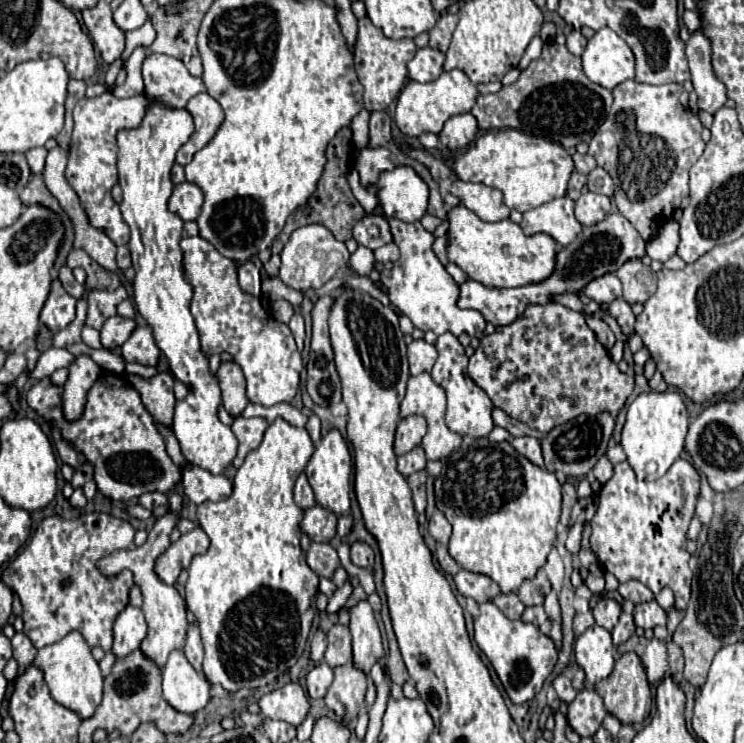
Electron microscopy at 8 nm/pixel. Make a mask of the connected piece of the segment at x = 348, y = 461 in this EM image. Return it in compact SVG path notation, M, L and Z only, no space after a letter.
M331 428L321 438L321 444L315 448L315 452L313 452L313 456L311 456L311 460L305 468L305 474L309 478L309 484L315 492L315 500L317 500L319 506L323 506L327 510L333 510L337 516L343 516L343 514L350 511L352 469L353 461L347 442L343 440L343 436L339 434L337 428Z

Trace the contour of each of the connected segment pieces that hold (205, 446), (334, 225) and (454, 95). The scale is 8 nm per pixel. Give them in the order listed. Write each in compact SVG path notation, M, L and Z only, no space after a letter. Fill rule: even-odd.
M151 104L143 124L135 130L121 130L117 134L117 168L119 184L123 188L121 214L131 228L131 260L135 268L135 304L139 314L153 330L159 350L165 354L169 368L181 380L189 394L177 402L173 432L181 444L183 456L211 474L223 474L237 452L237 438L229 426L221 424L217 410L221 406L219 378L209 370L209 356L201 350L195 320L189 312L193 286L183 272L183 252L179 248L183 220L167 210L167 200L173 190L171 166L175 164L177 150L191 138L193 120L187 110L167 110Z
M341 128L337 132L337 136L331 140L329 148L327 148L327 166L325 166L325 174L321 176L319 180L319 186L317 190L313 192L313 196L307 200L307 204L299 210L295 210L289 218L287 218L287 224L285 224L285 230L283 234L277 238L277 242L273 244L273 254L279 254L283 244L289 240L289 234L301 226L307 226L311 222L323 222L333 234L337 240L347 240L351 238L351 230L353 226L365 216L365 210L361 208L361 204L357 202L357 198L353 198L353 192L349 188L349 182L347 182L347 174L349 170L353 168L353 162L357 158L357 150L355 150L355 144L353 144L353 132L351 128Z
M451 70L443 72L437 80L421 84L421 82L409 82L397 100L397 110L395 110L395 124L397 128L407 134L407 136L421 136L423 132L439 134L443 130L443 124L457 114L471 112L471 108L477 102L477 88L471 84L471 80L465 76L461 70Z

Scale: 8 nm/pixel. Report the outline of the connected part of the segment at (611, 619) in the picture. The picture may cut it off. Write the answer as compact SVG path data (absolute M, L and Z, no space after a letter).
M611 598L599 600L597 606L593 608L593 618L595 618L595 622L597 622L601 628L605 628L605 630L613 630L613 626L617 624L619 614L621 614L621 606L619 606L615 600L611 600Z

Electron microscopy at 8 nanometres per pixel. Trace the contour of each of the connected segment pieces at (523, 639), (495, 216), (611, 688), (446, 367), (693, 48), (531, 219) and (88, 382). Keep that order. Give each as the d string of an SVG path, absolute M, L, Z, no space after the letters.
M493 600L479 604L479 616L475 618L475 642L479 650L491 660L491 666L495 668L507 696L515 704L529 702L543 688L543 682L549 678L557 664L555 642L535 624L509 620Z
M455 180L451 193L457 196L465 207L479 214L479 218L485 222L497 222L509 218L509 208L505 206L503 194L497 188Z
M635 652L623 654L615 662L615 668L613 668L611 676L601 680L599 684L595 684L595 690L603 698L607 712L617 716L623 724L641 724L650 715L653 703L651 686L647 682L645 668L643 668L643 664L641 664L641 660L639 660L639 656Z
M445 332L437 338L435 348L437 348L439 356L437 356L437 362L431 370L431 376L447 392L447 416L445 416L445 420L447 420L449 430L453 430L461 436L471 436L471 438L487 436L495 426L491 420L493 404L489 400L489 396L467 376L467 356L465 356L461 342L451 332Z
M701 28L691 34L685 54L687 54L687 60L689 60L693 88L699 96L697 104L699 104L701 110L715 114L725 104L727 96L725 96L725 86L713 74L711 42L709 42L709 38L705 38Z
M569 196L555 198L547 204L541 204L523 214L521 228L525 234L539 234L545 232L557 240L557 244L567 246L573 238L583 230L573 214L575 202Z
M87 354L75 356L69 366L69 378L63 384L63 412L67 420L77 420L83 414L85 394L99 376L101 368Z

